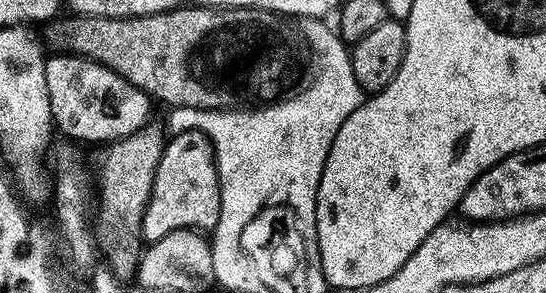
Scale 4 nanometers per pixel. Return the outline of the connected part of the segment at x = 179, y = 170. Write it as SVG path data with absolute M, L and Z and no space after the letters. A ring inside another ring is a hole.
M198 131L169 136L158 161L158 171L154 171L154 187L142 219L141 238L151 243L179 229L211 231L218 223L219 214L220 180L208 136Z

